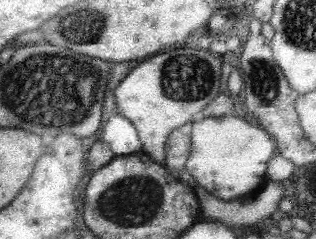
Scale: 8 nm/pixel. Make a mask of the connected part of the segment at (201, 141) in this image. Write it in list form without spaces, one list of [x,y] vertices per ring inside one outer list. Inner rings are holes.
[[[231,113],[206,117],[191,124],[190,152],[185,162],[186,172],[194,183],[220,200],[234,200],[252,195],[264,182],[264,168],[274,152],[274,139],[264,129]]]

